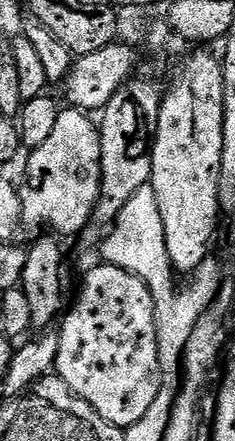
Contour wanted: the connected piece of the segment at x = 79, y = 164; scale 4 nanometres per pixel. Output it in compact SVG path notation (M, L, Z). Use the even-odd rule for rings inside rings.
M61 109L58 113L58 122L54 124L54 129L50 132L50 138L44 142L43 145L31 148L28 159L28 164L24 167L24 184L19 184L18 190L20 193L20 218L23 226L27 227L44 227L40 229L47 229L49 232L55 233L57 236L65 237L64 235L72 235L72 237L79 236L83 231L84 226L90 221L94 205L98 201L98 193L100 192L100 182L102 181L102 165L100 164L100 132L97 124L92 123L87 114L79 109Z

